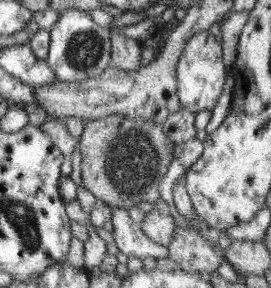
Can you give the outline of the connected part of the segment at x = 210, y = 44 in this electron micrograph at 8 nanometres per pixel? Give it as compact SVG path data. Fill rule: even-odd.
M210 31L197 32L193 35L182 51L182 56L176 64L177 94L182 109L190 112L214 109L222 86L226 81L226 67L223 63L221 42Z

